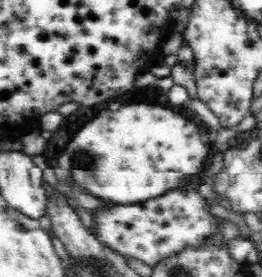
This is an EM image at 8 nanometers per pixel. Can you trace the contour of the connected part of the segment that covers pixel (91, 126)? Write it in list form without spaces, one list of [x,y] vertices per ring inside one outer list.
[[[132,103],[118,111],[104,109],[72,135],[68,147],[58,155],[58,163],[74,173],[75,183],[88,194],[120,205],[142,203],[207,169],[210,153],[198,131],[192,121],[158,105]]]

